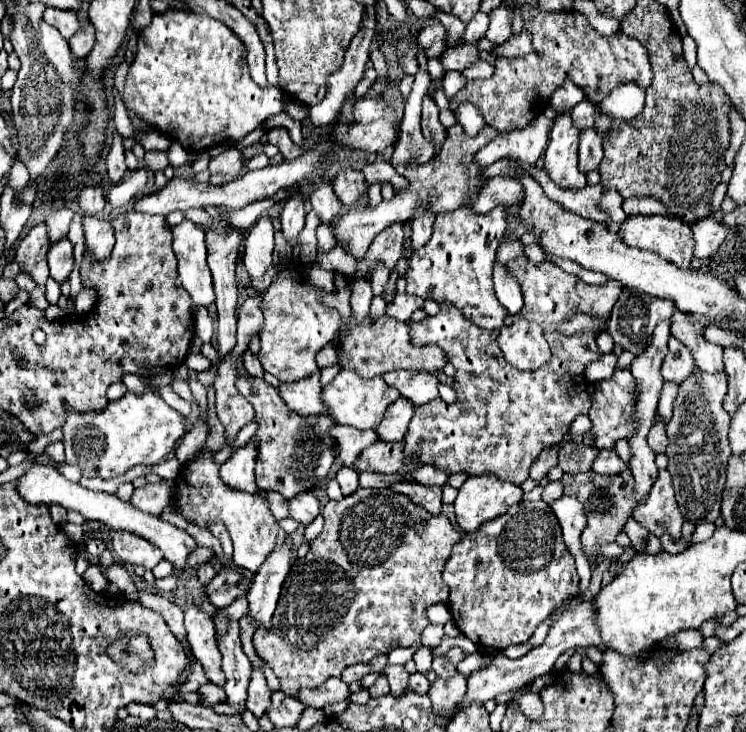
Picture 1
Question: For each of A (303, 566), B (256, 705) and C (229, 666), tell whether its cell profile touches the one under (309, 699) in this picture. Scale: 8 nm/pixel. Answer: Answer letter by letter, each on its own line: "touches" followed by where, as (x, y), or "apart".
A: touches (317, 686)
B: apart
C: apart

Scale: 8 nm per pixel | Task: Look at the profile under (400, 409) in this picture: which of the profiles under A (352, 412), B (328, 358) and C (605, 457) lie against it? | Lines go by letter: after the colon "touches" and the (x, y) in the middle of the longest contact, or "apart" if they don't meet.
A: touches (385, 411)
B: apart
C: apart

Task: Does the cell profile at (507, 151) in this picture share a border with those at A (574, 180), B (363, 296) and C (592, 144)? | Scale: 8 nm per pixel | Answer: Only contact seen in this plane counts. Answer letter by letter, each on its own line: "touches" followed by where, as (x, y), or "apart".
A: touches (548, 134)
B: apart
C: apart

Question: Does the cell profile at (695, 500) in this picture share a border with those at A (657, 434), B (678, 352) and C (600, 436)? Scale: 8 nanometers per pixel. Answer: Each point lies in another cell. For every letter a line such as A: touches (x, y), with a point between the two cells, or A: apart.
A: touches (667, 437)
B: touches (687, 377)
C: apart

